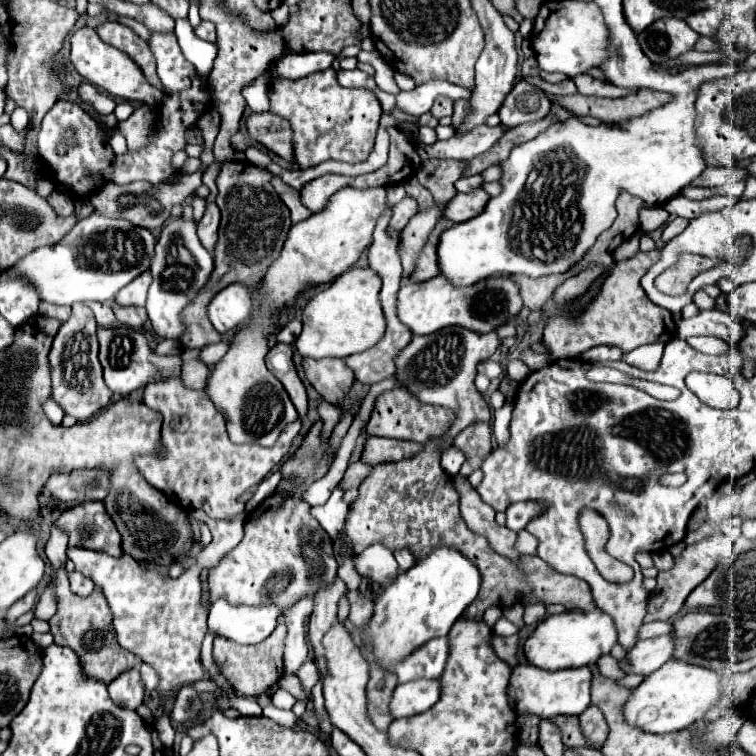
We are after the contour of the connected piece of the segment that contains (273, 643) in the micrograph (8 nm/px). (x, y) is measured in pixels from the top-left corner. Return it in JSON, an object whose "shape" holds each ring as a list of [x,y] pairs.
{"shape":[[[283,622],[277,624],[275,632],[253,646],[241,646],[235,644],[231,640],[223,640],[217,638],[213,642],[213,658],[221,670],[221,674],[231,682],[231,686],[243,694],[243,696],[261,696],[267,692],[267,688],[271,688],[273,684],[277,684],[283,676],[283,648],[285,648],[285,636],[287,636],[287,628]]]}

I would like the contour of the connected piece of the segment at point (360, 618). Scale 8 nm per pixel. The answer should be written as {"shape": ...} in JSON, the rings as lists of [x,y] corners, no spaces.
{"shape":[[[349,590],[349,602],[351,602],[351,612],[349,612],[349,620],[361,630],[363,624],[367,624],[367,620],[373,614],[373,602],[359,596],[357,590]]]}

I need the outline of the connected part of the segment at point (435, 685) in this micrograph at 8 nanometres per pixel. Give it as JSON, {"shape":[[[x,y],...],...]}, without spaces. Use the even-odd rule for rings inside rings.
{"shape":[[[415,680],[399,684],[393,692],[389,710],[393,718],[409,718],[429,710],[439,700],[439,680]]]}

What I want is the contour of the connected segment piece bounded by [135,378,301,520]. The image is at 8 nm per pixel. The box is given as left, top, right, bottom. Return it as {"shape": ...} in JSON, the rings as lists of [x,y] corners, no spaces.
{"shape":[[[167,378],[149,384],[143,392],[143,404],[161,412],[163,416],[161,442],[165,454],[161,458],[137,458],[135,464],[139,466],[141,474],[151,486],[177,500],[175,504],[181,508],[201,508],[209,518],[217,520],[231,518],[245,510],[245,504],[239,504],[239,496],[257,486],[271,470],[275,470],[277,464],[281,464],[281,460],[289,456],[291,442],[301,428],[299,420],[287,424],[273,448],[257,444],[233,444],[227,436],[223,414],[213,406],[203,390],[185,388],[181,378]]]}

